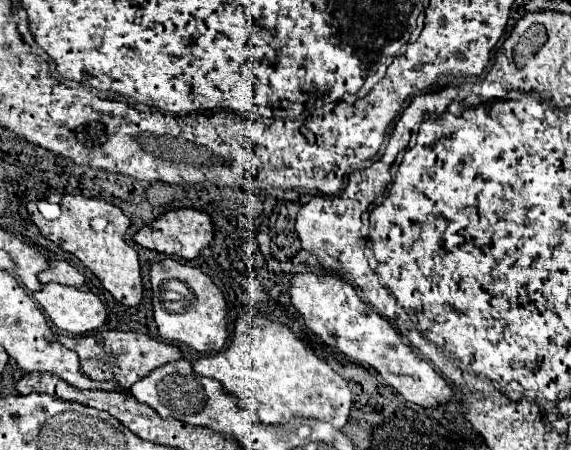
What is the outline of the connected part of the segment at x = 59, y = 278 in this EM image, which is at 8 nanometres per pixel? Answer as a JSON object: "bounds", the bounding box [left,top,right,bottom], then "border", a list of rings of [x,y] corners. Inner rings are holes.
{"bounds":[38,261,84,287],"border":[[[50,261],[48,269],[38,273],[40,283],[62,283],[62,285],[70,285],[70,287],[80,287],[84,283],[84,275],[70,263],[66,261]]]}

